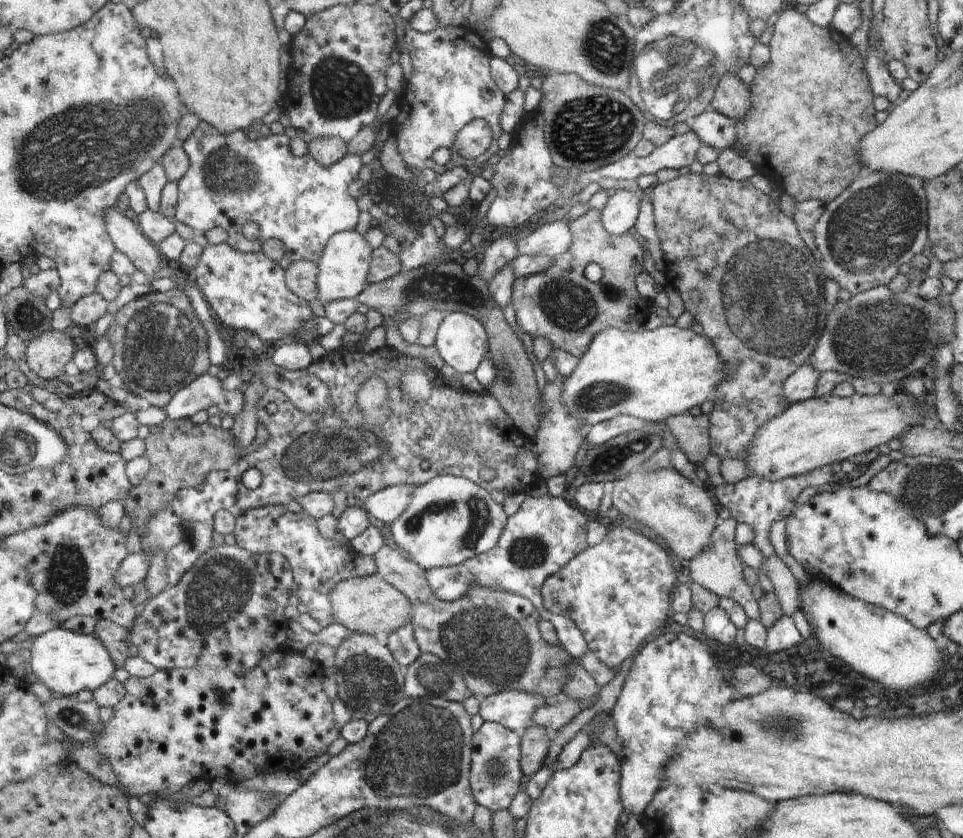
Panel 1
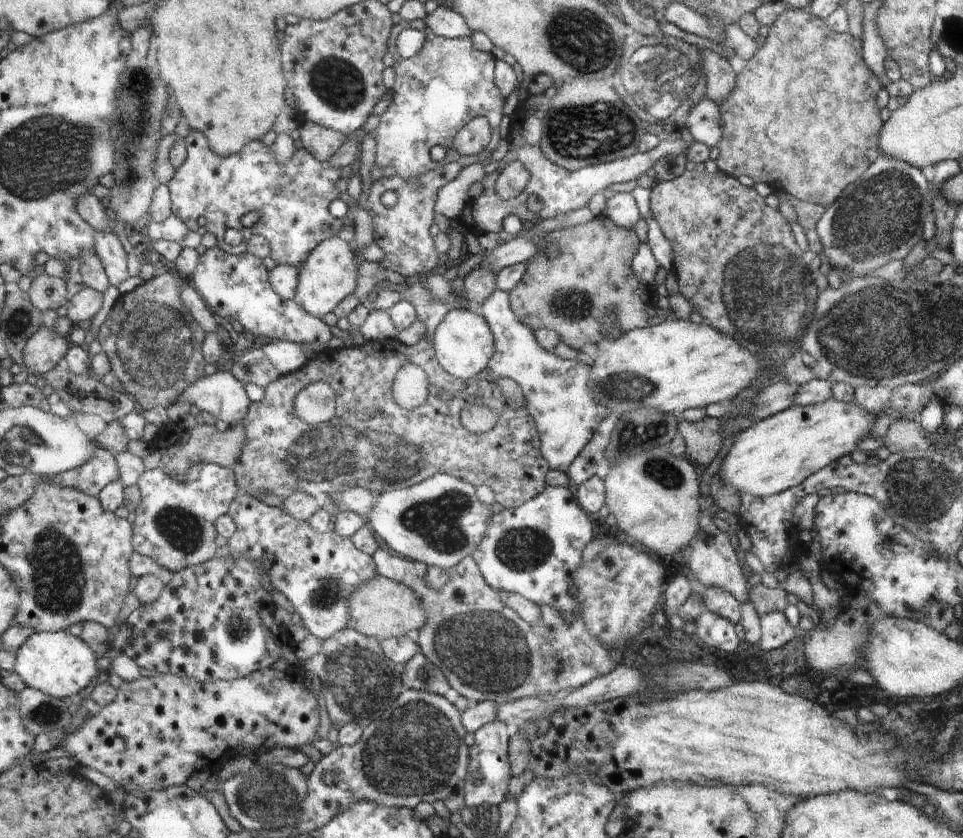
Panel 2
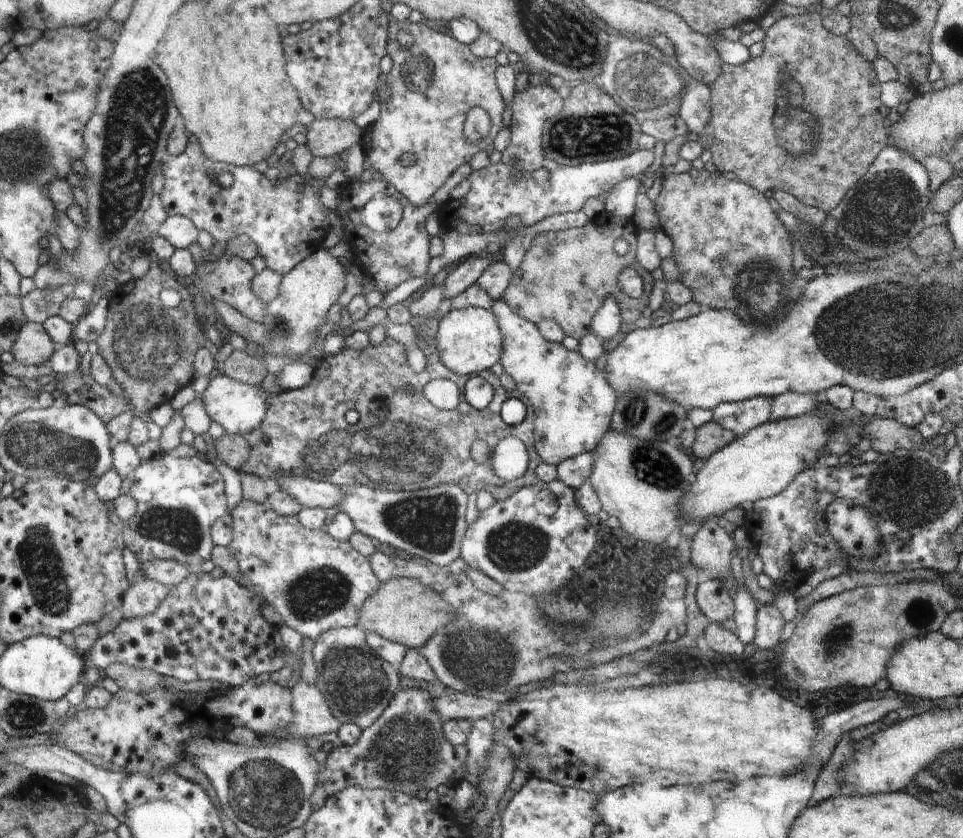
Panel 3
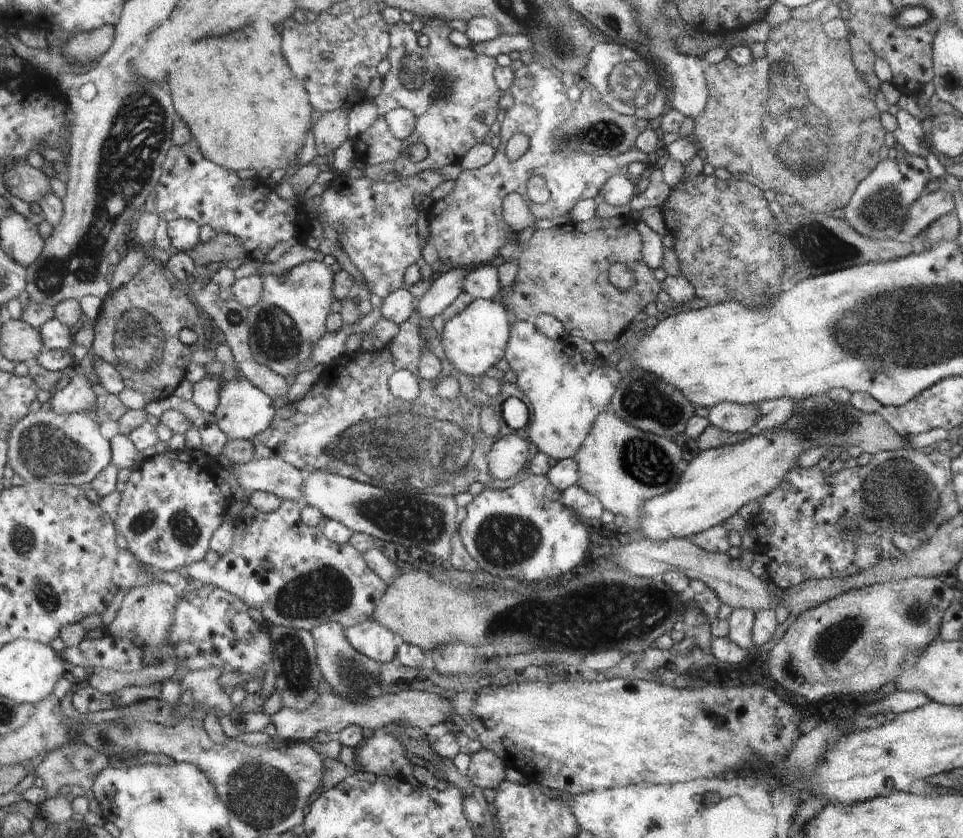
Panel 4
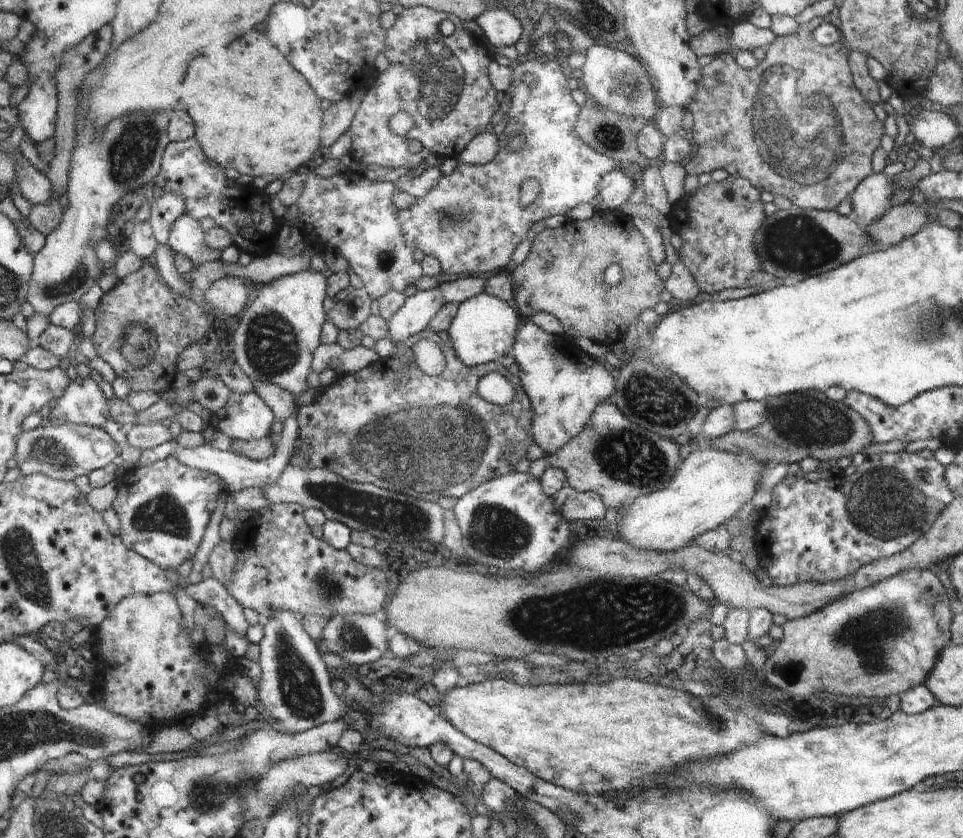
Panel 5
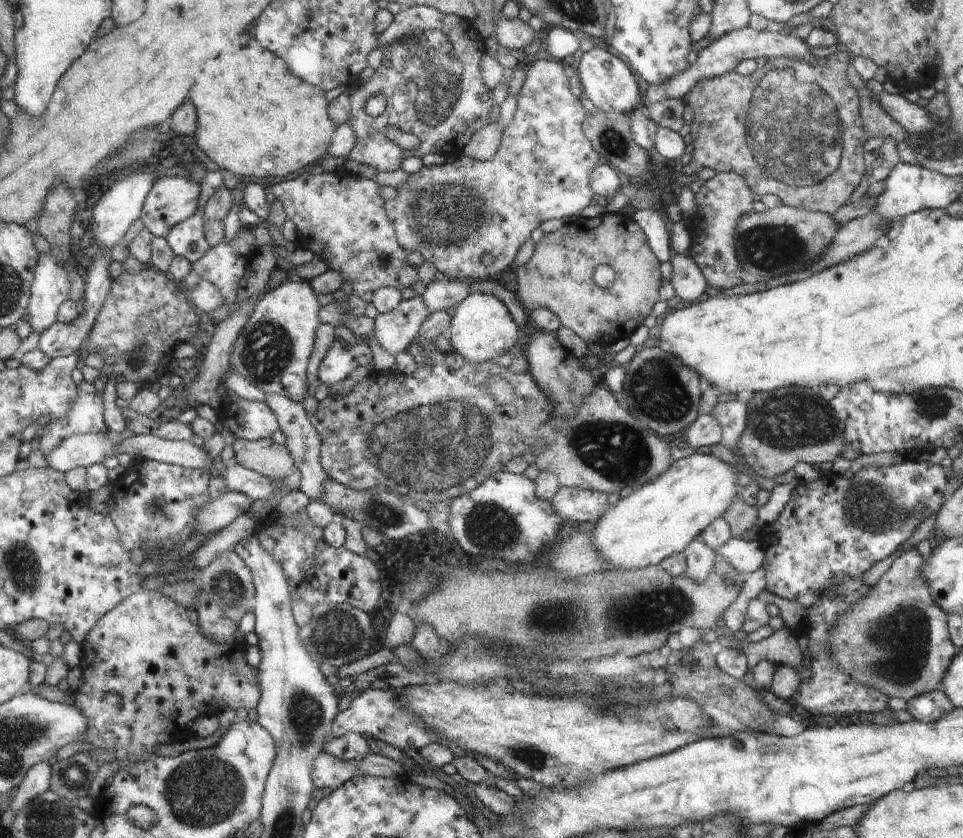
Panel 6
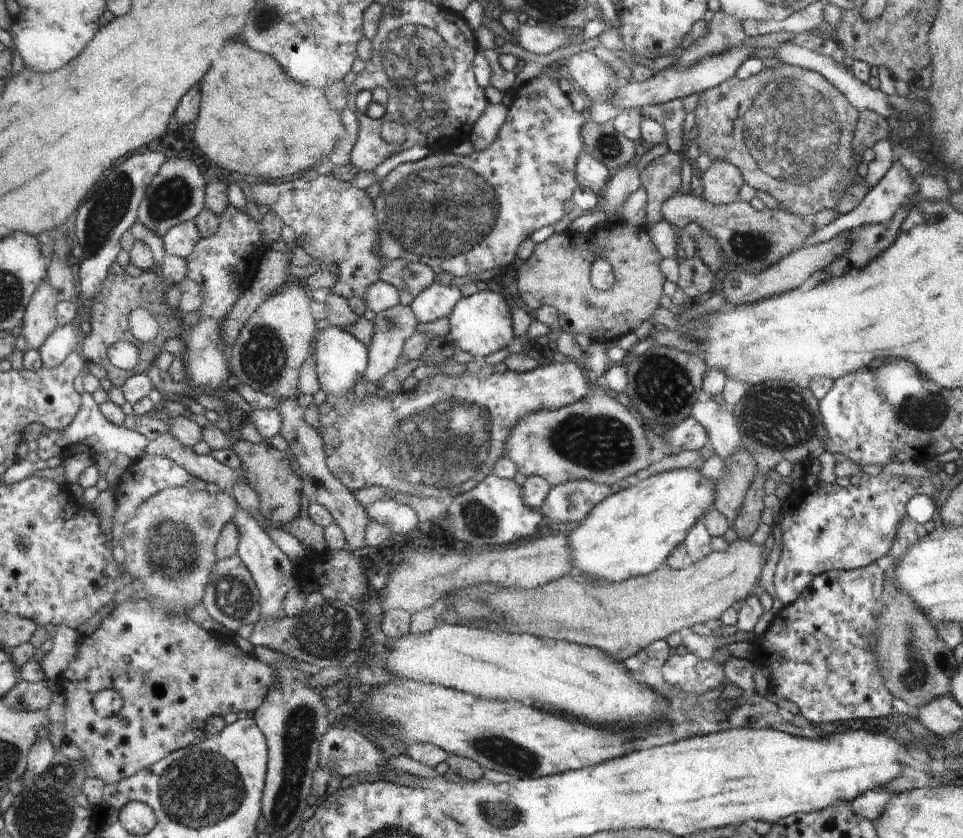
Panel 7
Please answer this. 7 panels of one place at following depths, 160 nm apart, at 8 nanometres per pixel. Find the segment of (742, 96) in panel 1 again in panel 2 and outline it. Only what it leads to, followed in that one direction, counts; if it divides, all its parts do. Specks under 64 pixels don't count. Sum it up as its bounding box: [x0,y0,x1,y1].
[699,49,737,106]

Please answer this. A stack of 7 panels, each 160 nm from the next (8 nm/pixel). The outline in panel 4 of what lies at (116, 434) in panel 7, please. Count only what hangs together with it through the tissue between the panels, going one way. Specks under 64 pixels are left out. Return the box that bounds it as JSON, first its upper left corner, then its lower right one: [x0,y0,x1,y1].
[48,371,95,414]

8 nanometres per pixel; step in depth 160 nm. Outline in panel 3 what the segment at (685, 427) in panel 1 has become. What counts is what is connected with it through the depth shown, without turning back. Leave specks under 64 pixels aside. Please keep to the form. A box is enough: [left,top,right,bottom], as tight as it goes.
[690,420,737,460]

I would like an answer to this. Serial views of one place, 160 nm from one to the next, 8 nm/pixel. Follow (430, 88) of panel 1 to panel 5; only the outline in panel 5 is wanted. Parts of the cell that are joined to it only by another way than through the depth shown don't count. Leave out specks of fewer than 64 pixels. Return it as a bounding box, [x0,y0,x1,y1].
[348,6,499,168]

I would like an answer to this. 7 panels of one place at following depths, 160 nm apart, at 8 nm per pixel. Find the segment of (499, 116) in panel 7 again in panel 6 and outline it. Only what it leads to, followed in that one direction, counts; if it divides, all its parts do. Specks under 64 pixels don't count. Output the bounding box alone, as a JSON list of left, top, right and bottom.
[463,122,501,161]

